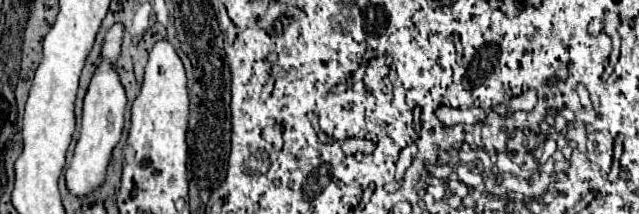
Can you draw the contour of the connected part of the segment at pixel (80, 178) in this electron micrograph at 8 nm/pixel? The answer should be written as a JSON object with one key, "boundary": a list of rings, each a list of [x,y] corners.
{"boundary":[[[115,23],[113,27],[109,27],[109,31],[103,39],[103,47],[101,47],[101,57],[99,57],[101,61],[99,61],[99,65],[95,65],[95,73],[91,77],[91,83],[89,83],[89,89],[87,89],[87,95],[83,101],[81,135],[79,135],[79,141],[77,141],[75,153],[73,153],[73,161],[65,173],[69,191],[75,195],[81,195],[81,197],[89,195],[91,191],[95,191],[103,183],[105,169],[111,159],[111,151],[121,139],[127,95],[125,95],[125,89],[119,81],[119,73],[117,73],[115,65],[121,55],[123,31],[125,31],[125,27],[121,23]]]}

